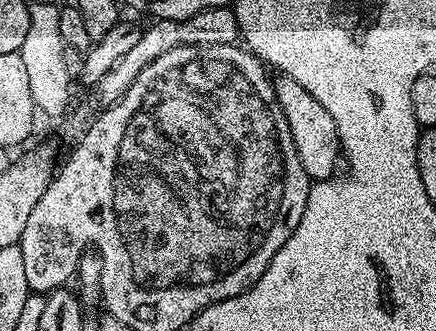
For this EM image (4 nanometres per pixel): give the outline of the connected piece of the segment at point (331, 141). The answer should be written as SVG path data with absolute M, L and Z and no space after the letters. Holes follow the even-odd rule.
M279 73L272 82L273 101L280 104L284 112L284 120L288 120L288 128L292 132L292 140L296 144L296 152L304 164L304 172L312 180L329 178L335 173L334 165L340 162L340 147L338 145L338 133L336 132L336 120L308 92L305 88L300 88L296 80L292 80L288 75ZM274 90L274 94L273 94Z

